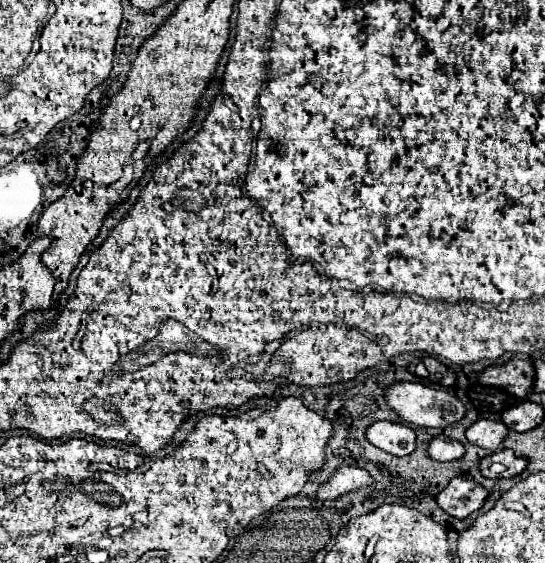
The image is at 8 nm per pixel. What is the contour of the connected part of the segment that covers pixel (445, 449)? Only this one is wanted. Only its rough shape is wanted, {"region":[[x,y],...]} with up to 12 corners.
{"region":[[444,434],[432,438],[430,458],[438,462],[464,456],[460,442]]}

